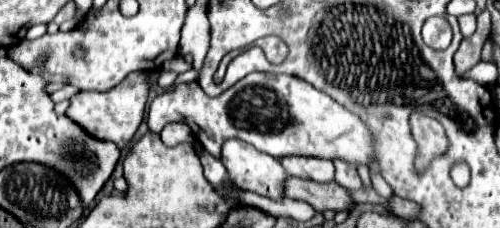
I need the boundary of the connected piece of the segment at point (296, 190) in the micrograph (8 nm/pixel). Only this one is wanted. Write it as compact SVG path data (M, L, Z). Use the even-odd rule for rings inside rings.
M289 177L283 189L285 189L283 197L307 201L315 211L327 211L327 209L343 211L351 203L349 193L343 187L339 187L335 181L315 183L299 177Z

